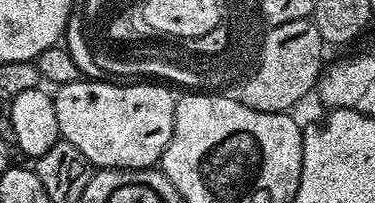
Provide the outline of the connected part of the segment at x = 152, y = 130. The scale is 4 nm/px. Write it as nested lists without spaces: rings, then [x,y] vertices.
[[[82,80],[56,87],[53,94],[55,116],[59,120],[61,138],[75,144],[83,156],[92,162],[94,167],[106,170],[144,170],[153,168],[165,155],[167,144],[173,135],[175,124],[175,94],[165,84],[154,84],[149,80],[137,80],[134,86],[116,86],[116,81],[99,82],[100,80]]]

